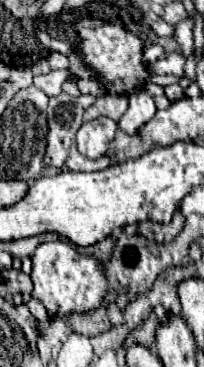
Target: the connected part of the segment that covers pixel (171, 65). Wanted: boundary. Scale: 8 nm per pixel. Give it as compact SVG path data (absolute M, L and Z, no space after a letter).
M168 54L166 58L162 58L162 60L156 60L154 64L150 64L150 70L154 72L154 74L176 74L176 76L184 76L184 62L186 62L186 58L182 56L182 54Z

